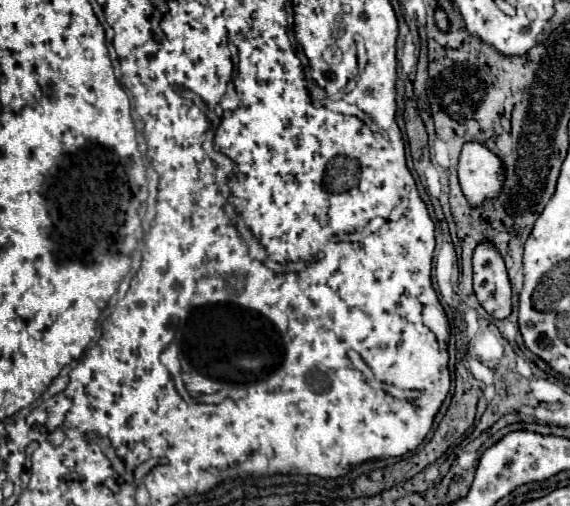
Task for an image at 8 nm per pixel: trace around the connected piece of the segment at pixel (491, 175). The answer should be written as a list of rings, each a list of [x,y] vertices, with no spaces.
[[[465,144],[459,158],[459,182],[471,204],[481,204],[481,200],[497,196],[501,192],[501,180],[505,180],[501,160],[483,144]]]

